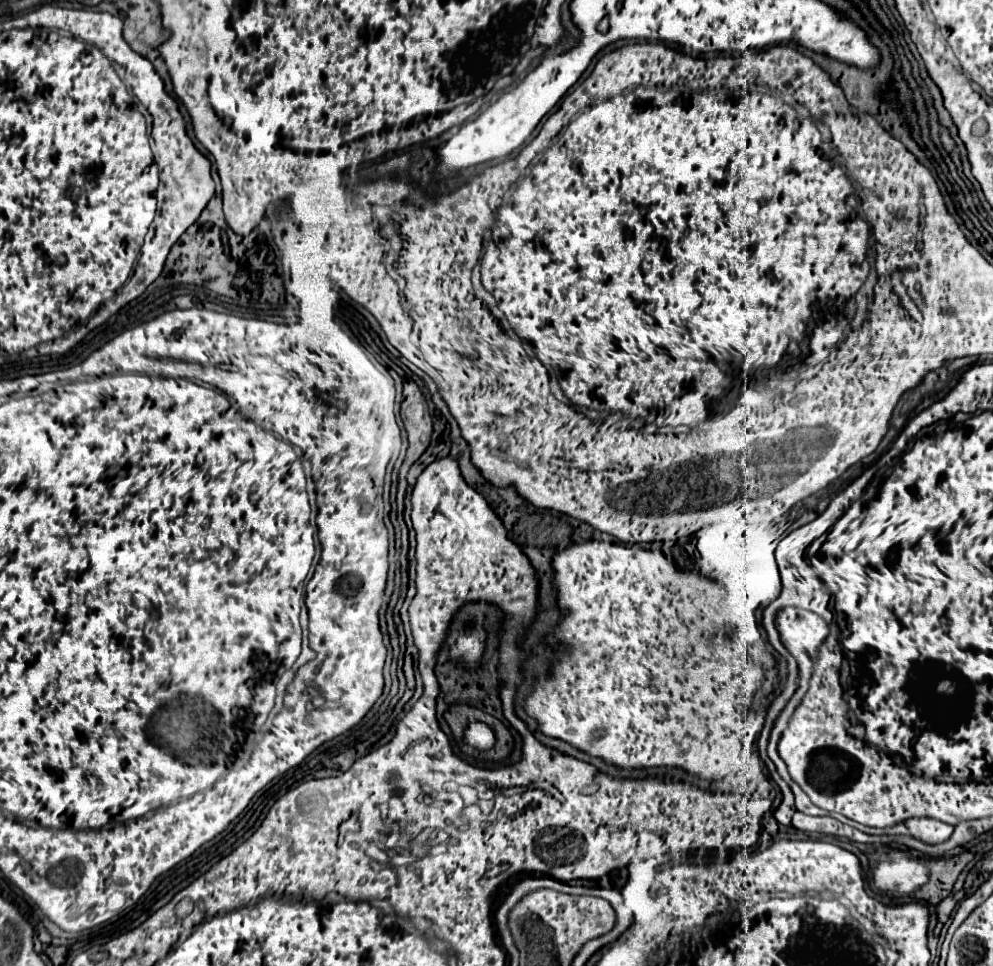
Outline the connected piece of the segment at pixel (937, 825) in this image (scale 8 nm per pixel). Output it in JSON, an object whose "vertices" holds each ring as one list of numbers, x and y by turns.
{"vertices":[[910,818,910,822,902,822,890,828,868,828,860,824,858,830,868,832,868,834,910,834,914,838,920,838,922,842,938,844,950,838,954,826,946,822,938,822,936,818,914,818,914,820]]}

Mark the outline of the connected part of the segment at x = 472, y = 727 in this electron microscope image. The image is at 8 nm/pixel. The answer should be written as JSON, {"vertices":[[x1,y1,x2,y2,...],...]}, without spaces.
{"vertices":[[470,722,466,728,466,742,478,750,488,750,494,746,494,732,482,722]]}

